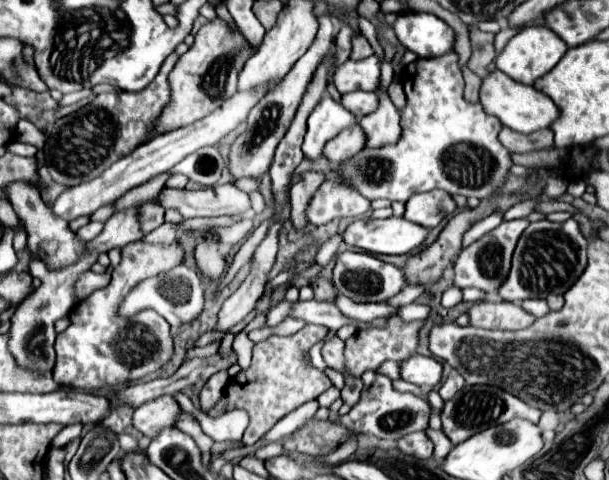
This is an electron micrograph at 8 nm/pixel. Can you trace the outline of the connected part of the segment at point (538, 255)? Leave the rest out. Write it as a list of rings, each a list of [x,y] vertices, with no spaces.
[[[573,218],[561,224],[549,220],[531,222],[519,238],[511,272],[503,288],[499,288],[499,296],[509,302],[519,302],[527,298],[547,298],[549,294],[565,294],[585,268],[587,238],[583,236],[579,224]]]

